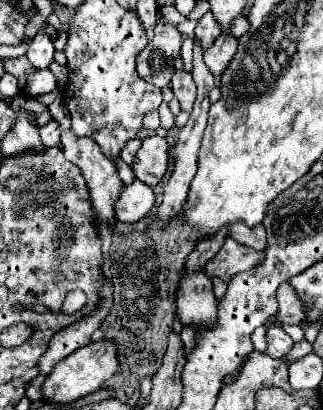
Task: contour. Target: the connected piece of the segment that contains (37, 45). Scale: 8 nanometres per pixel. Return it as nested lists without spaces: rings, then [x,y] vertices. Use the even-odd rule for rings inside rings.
[[[40,29],[32,39],[26,57],[34,69],[48,69],[50,63],[54,61],[54,45],[50,37],[44,33],[44,29]]]

